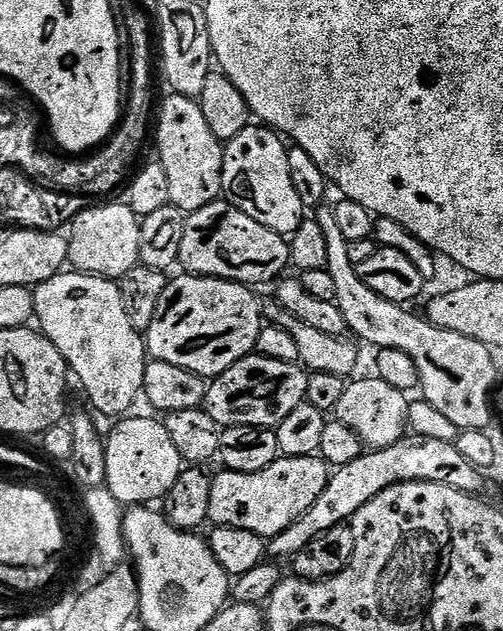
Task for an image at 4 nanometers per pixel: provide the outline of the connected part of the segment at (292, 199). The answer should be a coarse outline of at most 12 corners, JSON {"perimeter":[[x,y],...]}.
{"perimeter":[[251,123],[227,142],[221,187],[291,235],[307,210],[286,142]]}

